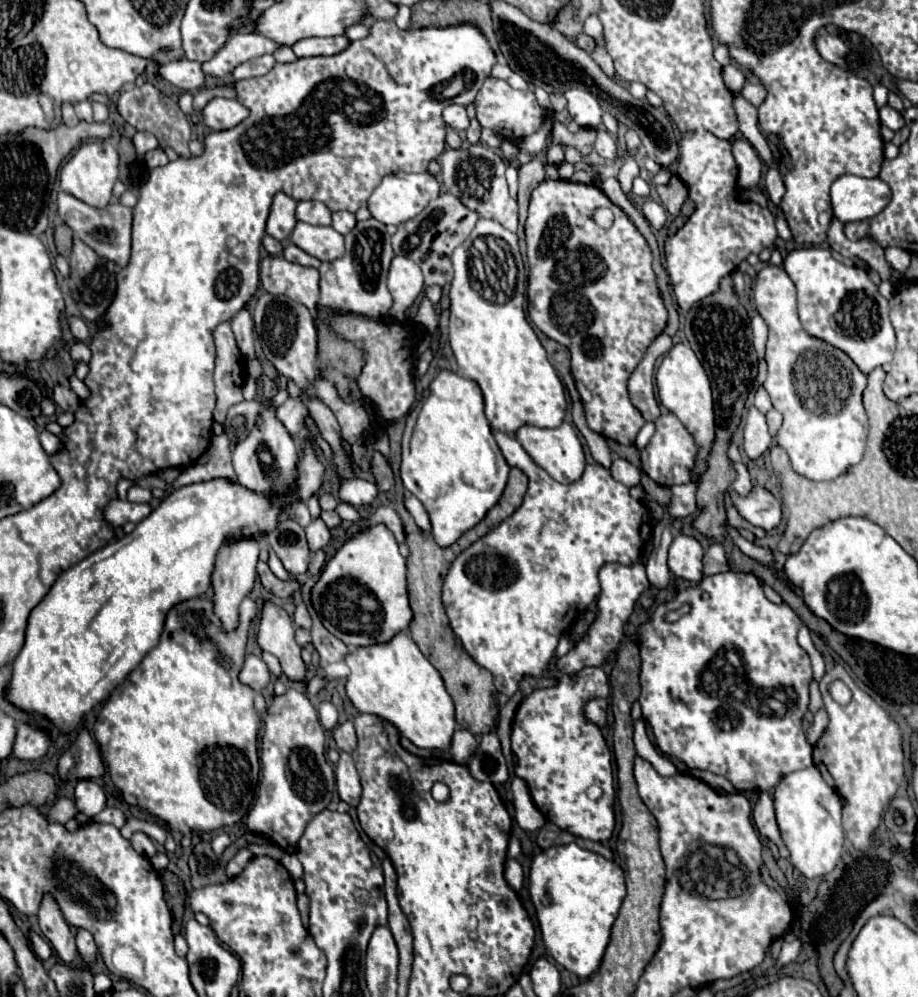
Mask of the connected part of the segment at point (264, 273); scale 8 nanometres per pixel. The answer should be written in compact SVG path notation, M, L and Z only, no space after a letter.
M265 256L259 266L259 280L269 294L285 294L317 314L319 270L287 262L283 256Z

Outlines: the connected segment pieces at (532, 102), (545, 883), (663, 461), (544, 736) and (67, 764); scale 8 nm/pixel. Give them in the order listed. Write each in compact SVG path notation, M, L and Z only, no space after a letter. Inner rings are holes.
M497 78L485 80L483 88L479 90L479 94L475 98L475 104L477 104L477 120L483 128L491 128L491 130L501 132L501 134L507 130L507 138L515 138L515 140L533 134L545 118L533 92L515 90L505 80L497 80Z
M575 842L553 846L533 858L529 892L545 948L565 970L577 974L581 980L589 980L601 966L611 926L627 894L621 866L613 860L605 860L597 852L579 848Z
M663 414L661 418L655 420L657 432L653 434L653 438L649 440L649 444L641 450L641 468L643 472L657 482L659 486L675 486L675 484L687 484L695 478L693 468L697 462L697 444L691 438L691 434L687 432L687 428L681 424L681 420L677 420L677 416L673 414Z
M583 668L577 674L577 678L565 674L559 678L557 686L535 690L519 704L513 722L513 734L511 734L513 752L519 758L519 766L515 768L515 774L527 782L533 802L543 812L543 816L555 822L559 828L569 830L579 838L587 838L595 842L609 840L615 830L615 810L613 810L615 788L613 788L613 768L611 768L609 748L601 736L599 726L585 720L583 704L591 698L605 698L609 696L609 692L611 690L609 690L607 674L601 668ZM593 784L601 786L603 790L603 796L599 800L587 798L587 788Z
M83 728L77 734L75 742L59 758L57 774L61 780L83 780L103 776L103 762L99 756L99 748L87 728Z

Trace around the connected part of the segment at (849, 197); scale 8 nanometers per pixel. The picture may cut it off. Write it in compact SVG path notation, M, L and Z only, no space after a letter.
M841 176L831 186L833 214L843 224L877 216L889 204L889 196L889 186L881 178Z

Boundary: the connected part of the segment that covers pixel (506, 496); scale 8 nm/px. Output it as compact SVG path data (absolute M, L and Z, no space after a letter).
M511 468L511 474L509 474L509 482L507 482L507 488L501 496L501 500L495 504L495 508L485 516L485 520L475 528L479 536L487 534L489 530L493 530L501 520L509 518L523 502L523 496L525 496L525 490L527 490L527 476L517 470L517 468Z

